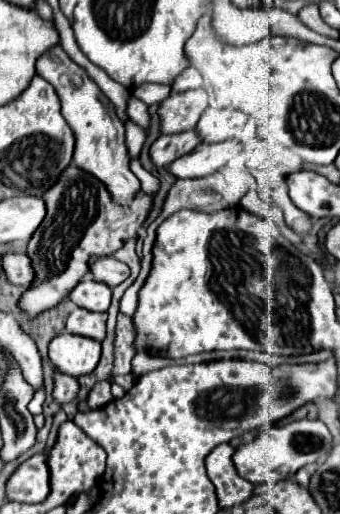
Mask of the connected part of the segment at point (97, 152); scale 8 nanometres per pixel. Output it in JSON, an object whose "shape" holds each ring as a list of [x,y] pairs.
{"shape":[[[61,46],[53,48],[51,52],[47,52],[37,60],[37,74],[47,78],[61,98],[63,118],[67,120],[67,124],[75,134],[73,164],[83,172],[89,172],[91,176],[101,180],[107,192],[111,192],[111,198],[115,198],[115,204],[127,206],[141,190],[141,184],[129,168],[129,154],[125,146],[125,126],[117,118],[109,98],[99,90],[99,86],[87,76],[85,70],[77,66],[63,52]]]}

